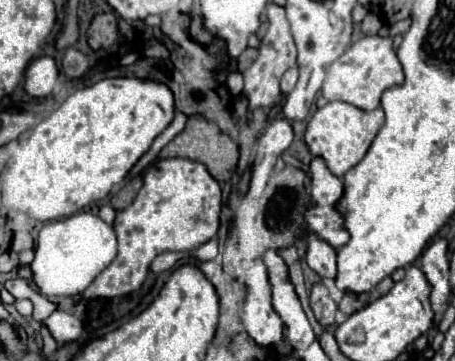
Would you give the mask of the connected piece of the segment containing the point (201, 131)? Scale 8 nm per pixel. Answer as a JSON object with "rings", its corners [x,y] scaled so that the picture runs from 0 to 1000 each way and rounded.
{"rings":[[[437,316],[433,321],[420,321],[411,332],[411,349],[398,371],[389,371],[354,421],[349,421],[349,438],[371,438],[371,432],[393,432],[393,438],[415,438],[415,443],[433,443],[442,454],[455,460],[455,471],[464,476],[464,488],[481,504],[495,504],[512,488],[516,465],[521,465],[521,449],[525,449],[525,404],[499,377],[490,371],[473,343],[455,338],[451,327],[442,327]]]}

